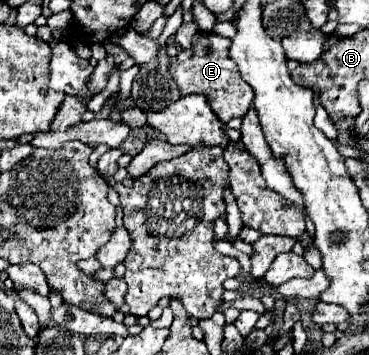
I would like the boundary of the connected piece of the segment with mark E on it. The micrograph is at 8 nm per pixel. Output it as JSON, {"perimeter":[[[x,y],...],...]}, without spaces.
{"perimeter":[[[202,32],[194,36],[192,50],[194,50],[194,56],[190,60],[170,64],[170,74],[174,76],[182,96],[184,94],[206,94],[210,100],[210,108],[214,108],[214,114],[222,122],[228,122],[230,118],[242,118],[253,105],[254,91],[240,78],[238,66],[228,56],[230,40],[214,32],[208,32],[208,34]]]}

